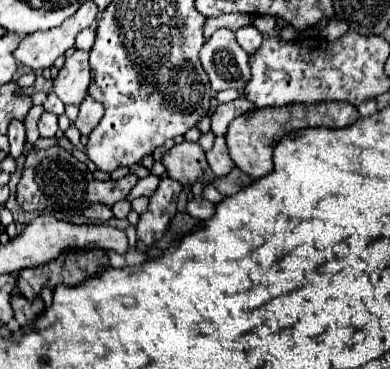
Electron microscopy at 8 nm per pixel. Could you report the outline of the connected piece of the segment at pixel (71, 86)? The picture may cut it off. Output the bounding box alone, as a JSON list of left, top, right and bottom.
[54,49,90,105]

